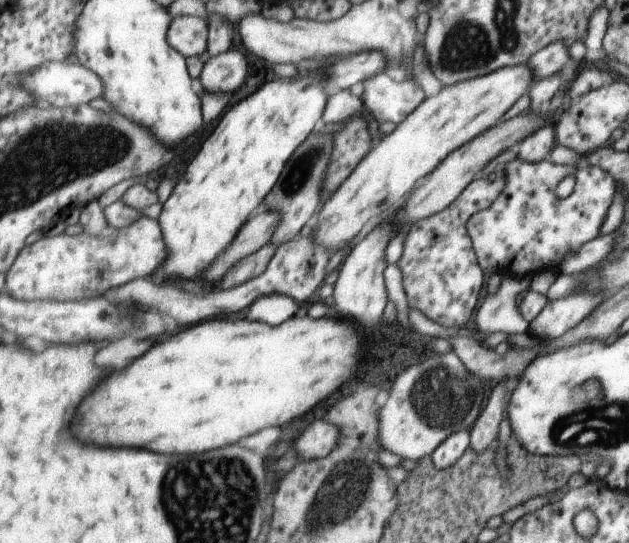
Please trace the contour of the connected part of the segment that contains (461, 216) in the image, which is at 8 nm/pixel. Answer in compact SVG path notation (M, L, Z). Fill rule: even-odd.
M498 172L498 178L493 181L478 176L474 182L462 191L462 194L444 210L422 218L409 226L404 250L397 264L402 272L402 282L410 308L420 310L426 318L436 322L440 326L450 328L456 324L462 328L470 318L480 298L480 288L484 282L484 272L480 268L470 235L468 234L467 222L473 214L486 210L500 196L507 186L506 174Z

